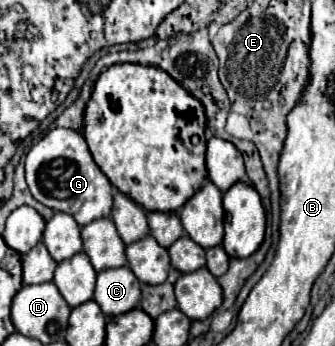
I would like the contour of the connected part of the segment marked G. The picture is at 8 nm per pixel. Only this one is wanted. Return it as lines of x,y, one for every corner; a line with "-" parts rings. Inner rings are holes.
54,128
30,148
26,156
26,184
40,204
70,214
78,226
110,216
114,186
96,166
84,136
70,128

